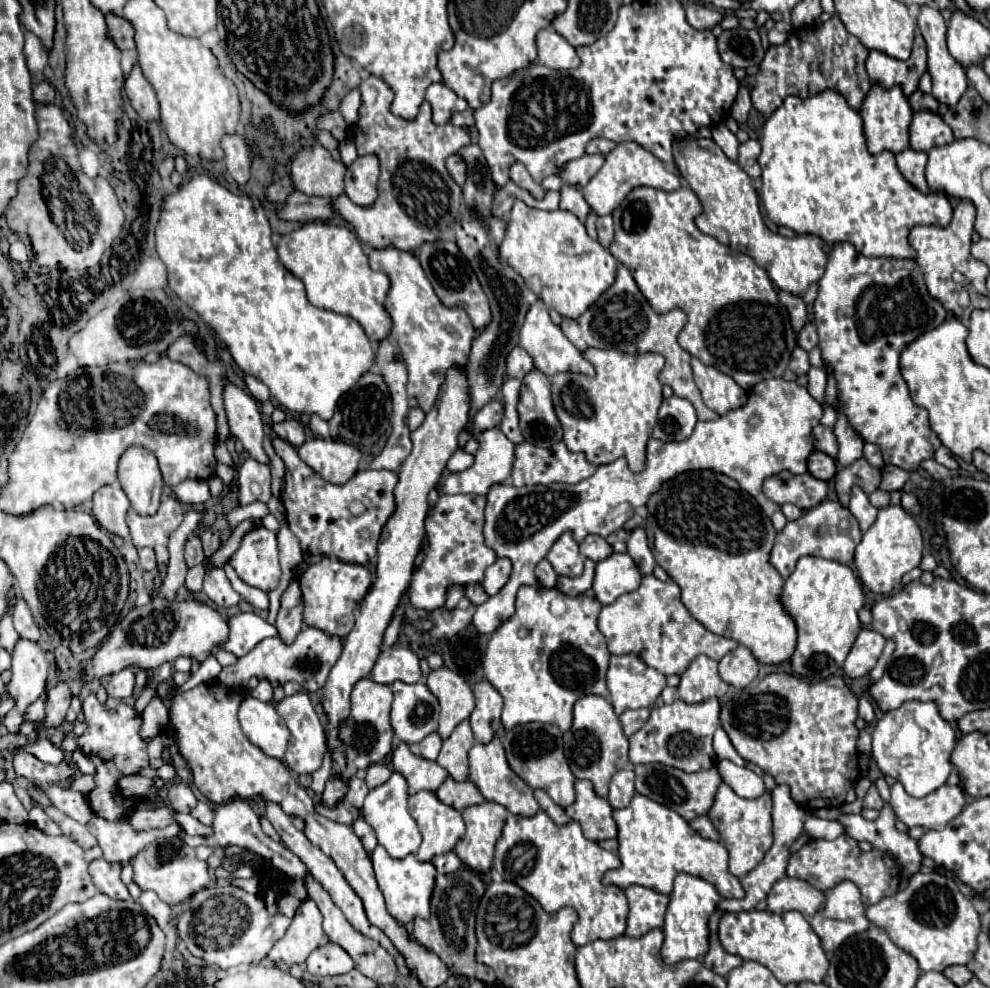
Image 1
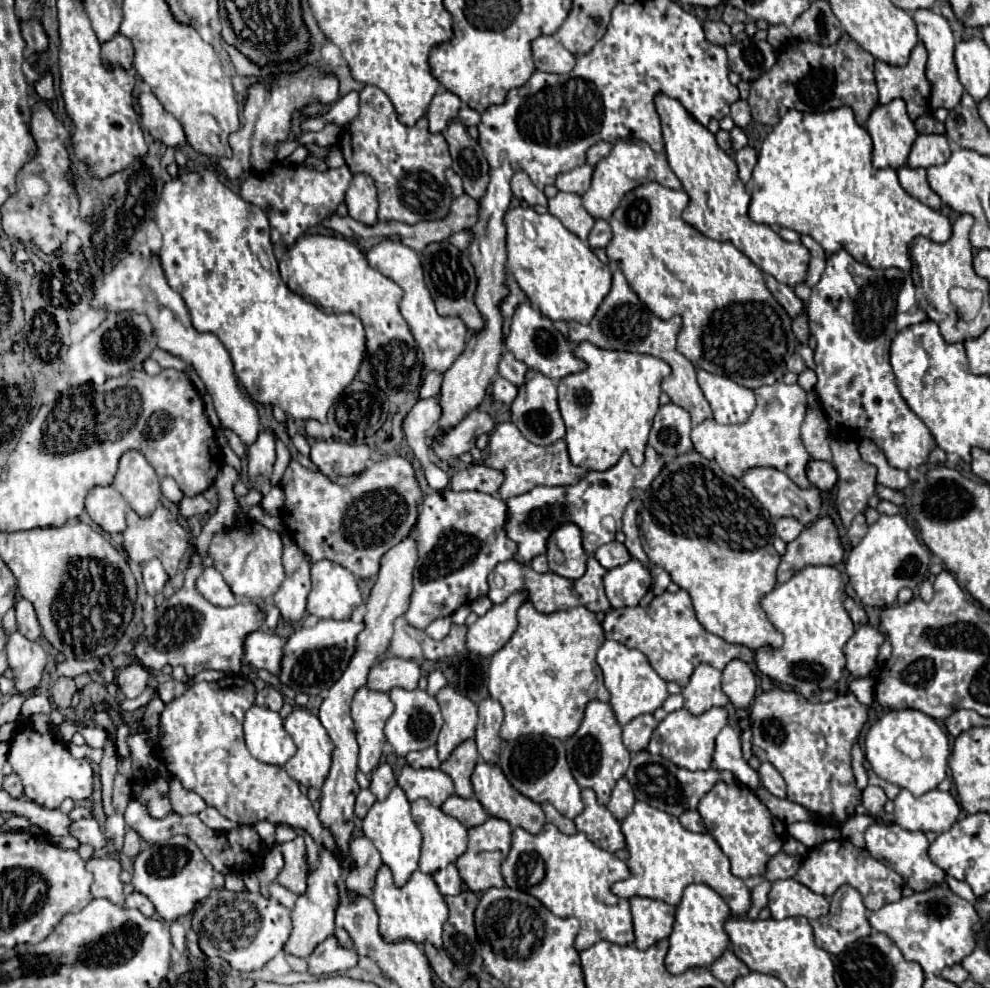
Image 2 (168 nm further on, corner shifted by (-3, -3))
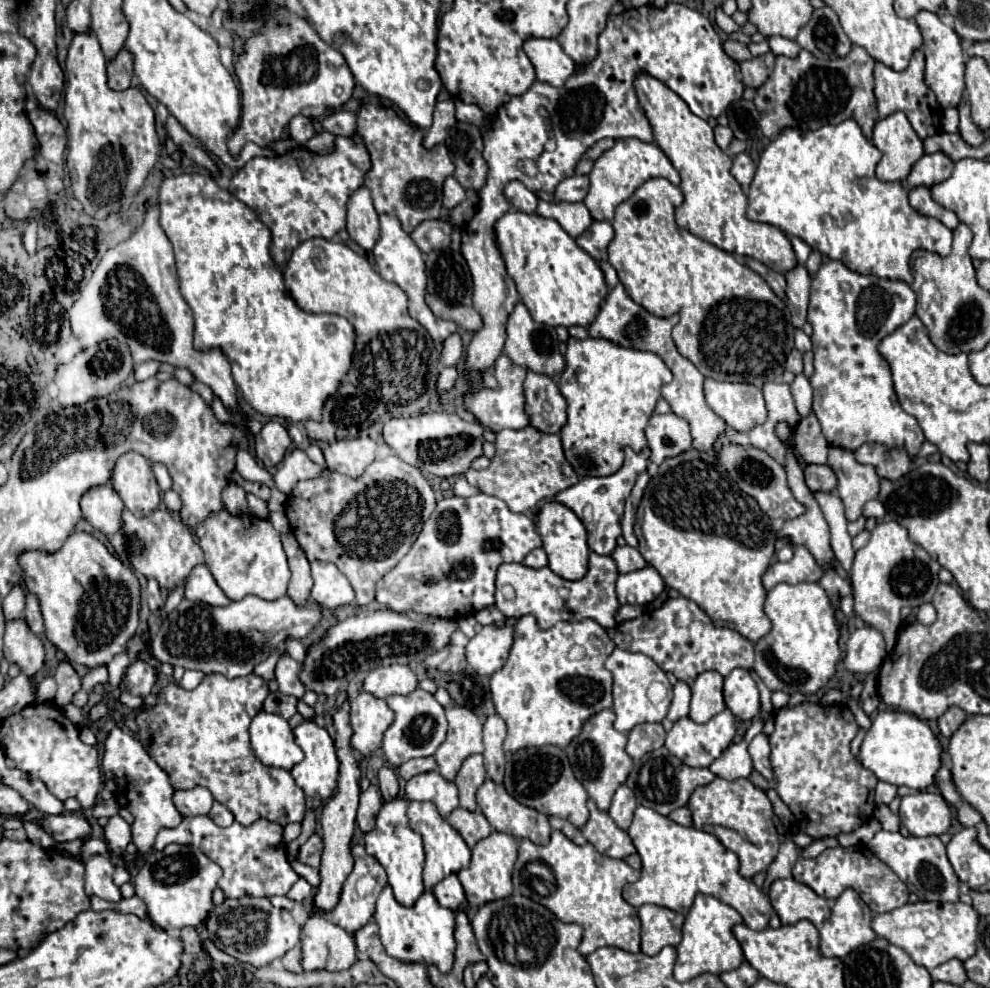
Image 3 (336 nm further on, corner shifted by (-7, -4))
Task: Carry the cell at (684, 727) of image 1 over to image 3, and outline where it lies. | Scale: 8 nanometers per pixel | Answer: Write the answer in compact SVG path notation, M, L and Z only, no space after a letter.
M724 709L722 713L714 715L708 723L694 723L690 717L678 719L672 729L666 733L664 747L678 759L682 759L688 767L710 767L710 763L732 743L736 735L736 721L734 715Z

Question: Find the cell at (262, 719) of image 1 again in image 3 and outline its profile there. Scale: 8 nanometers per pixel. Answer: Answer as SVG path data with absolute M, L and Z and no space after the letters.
M260 711L250 723L250 741L264 765L292 769L304 759L304 751L296 745L288 721L280 715Z

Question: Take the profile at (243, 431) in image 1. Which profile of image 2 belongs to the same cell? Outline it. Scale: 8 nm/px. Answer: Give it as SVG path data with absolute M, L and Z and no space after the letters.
M126 254L122 260L116 262L116 266L102 276L102 284L94 288L90 306L94 310L104 310L110 314L120 312L136 312L148 316L154 328L156 346L164 352L170 352L172 356L178 356L180 360L188 362L198 376L202 378L208 394L214 400L214 408L218 412L218 418L222 426L234 430L244 444L254 444L260 430L260 418L256 406L252 400L248 400L236 382L232 360L224 344L214 334L202 334L194 330L190 322L190 312L178 292L174 292L160 266L160 258L152 254L150 258L142 254Z

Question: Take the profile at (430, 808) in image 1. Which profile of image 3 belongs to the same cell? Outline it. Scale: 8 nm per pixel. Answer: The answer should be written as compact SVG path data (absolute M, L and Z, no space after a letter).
M410 801L408 803L408 819L410 827L418 831L424 839L424 853L426 853L426 863L424 863L424 887L430 891L438 881L442 881L450 873L458 873L460 869L468 867L470 863L470 847L462 839L462 835L450 827L450 823L438 813L434 803L430 801Z

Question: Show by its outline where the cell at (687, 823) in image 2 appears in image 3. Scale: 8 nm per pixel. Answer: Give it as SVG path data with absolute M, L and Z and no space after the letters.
M680 807L676 811L672 811L668 815L668 819L676 821L678 825L684 825L684 827L692 827L692 815L690 815L690 809L688 807Z

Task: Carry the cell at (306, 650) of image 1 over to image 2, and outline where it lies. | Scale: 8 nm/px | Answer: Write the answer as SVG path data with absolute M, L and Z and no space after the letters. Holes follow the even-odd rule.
M320 620L312 628L296 630L284 648L282 660L282 676L280 680L286 686L294 686L296 692L304 692L308 696L318 696L328 690L348 668L356 652L356 638L364 630L364 622L354 624L352 620ZM342 668L342 672L340 672Z

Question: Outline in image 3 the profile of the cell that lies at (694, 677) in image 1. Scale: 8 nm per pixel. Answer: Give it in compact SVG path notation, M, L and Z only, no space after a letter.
M704 671L698 675L692 685L692 701L690 701L690 719L696 723L706 723L716 713L726 709L722 697L722 681L724 677L718 671Z

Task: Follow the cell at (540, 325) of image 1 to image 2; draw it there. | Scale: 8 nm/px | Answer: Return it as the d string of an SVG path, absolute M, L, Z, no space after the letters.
M524 302L524 304L516 306L514 316L512 316L510 334L506 338L506 348L520 362L524 362L528 368L538 370L538 372L542 372L544 376L548 376L552 380L560 380L560 378L564 378L568 374L582 372L586 368L586 364L582 360L574 358L570 342L554 328L552 320L544 318L542 314L538 314L538 310L530 302Z

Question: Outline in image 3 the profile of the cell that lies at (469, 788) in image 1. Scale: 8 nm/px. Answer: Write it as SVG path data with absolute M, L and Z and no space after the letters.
M456 807L448 815L448 823L464 837L464 841L468 845L476 845L480 839L484 839L492 833L490 823L488 823L488 819L484 817L484 813L480 809L466 811L462 807Z

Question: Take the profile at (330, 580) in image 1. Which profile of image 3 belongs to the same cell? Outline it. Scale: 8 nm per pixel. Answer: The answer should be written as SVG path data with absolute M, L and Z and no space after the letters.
M312 561L310 565L312 565L312 577L314 577L314 587L310 597L322 609L334 611L354 601L354 589L350 587L346 575L342 575L338 567L334 567L334 563Z

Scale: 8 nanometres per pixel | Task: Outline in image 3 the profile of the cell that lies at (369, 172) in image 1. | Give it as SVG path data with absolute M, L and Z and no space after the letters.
M360 187L348 201L348 223L346 223L350 239L354 239L360 247L370 251L380 235L378 213L374 211L374 201L368 187Z

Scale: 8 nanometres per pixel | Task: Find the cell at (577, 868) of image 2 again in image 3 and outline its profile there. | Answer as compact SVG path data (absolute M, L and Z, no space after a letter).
M552 831L550 843L548 845L536 845L530 839L520 839L520 849L518 849L518 861L512 871L512 881L514 881L514 891L526 895L528 899L534 899L536 903L542 903L546 909L550 909L560 921L564 923L578 923L584 929L582 943L578 951L586 957L598 947L618 947L630 953L640 951L640 919L638 913L632 905L628 905L622 899L622 887L626 883L638 881L640 873L632 869L626 861L622 859L610 859L594 849L592 843L586 845L576 845L566 835L560 831Z

